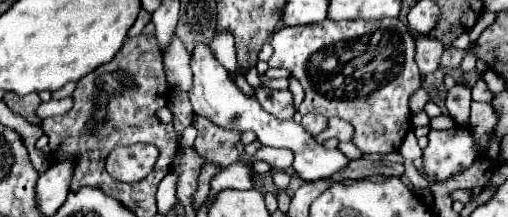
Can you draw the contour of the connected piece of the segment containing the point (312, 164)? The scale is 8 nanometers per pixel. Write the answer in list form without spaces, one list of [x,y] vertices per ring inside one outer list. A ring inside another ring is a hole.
[[[200,43],[194,49],[190,67],[192,67],[192,73],[194,73],[194,85],[188,91],[188,97],[190,97],[190,103],[192,103],[196,115],[202,115],[202,117],[210,119],[212,123],[216,123],[218,127],[224,127],[224,129],[254,131],[262,145],[290,149],[294,153],[294,165],[292,167],[294,167],[296,175],[304,181],[328,179],[334,173],[344,171],[348,167],[350,159],[340,149],[326,149],[322,143],[318,143],[314,137],[310,137],[310,133],[306,133],[302,125],[294,123],[292,119],[274,119],[274,115],[270,115],[268,111],[264,111],[260,107],[256,97],[244,95],[236,87],[236,83],[230,81],[228,71],[216,61],[212,51],[204,43]],[[226,83],[232,85],[230,91],[226,91]],[[228,113],[230,113],[230,119],[228,119]]]

